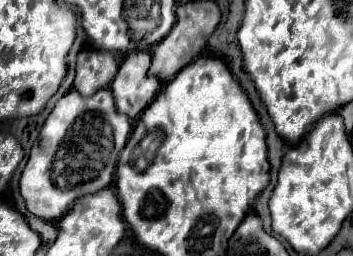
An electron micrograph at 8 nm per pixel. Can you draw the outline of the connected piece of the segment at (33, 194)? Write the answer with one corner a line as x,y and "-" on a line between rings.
108,87
90,97
82,97
78,91
70,89
56,101
46,117
22,171
20,193
28,211
40,219
58,221
80,195
108,187
114,177
116,159
124,149
130,131
132,123
126,115
118,113
114,95

